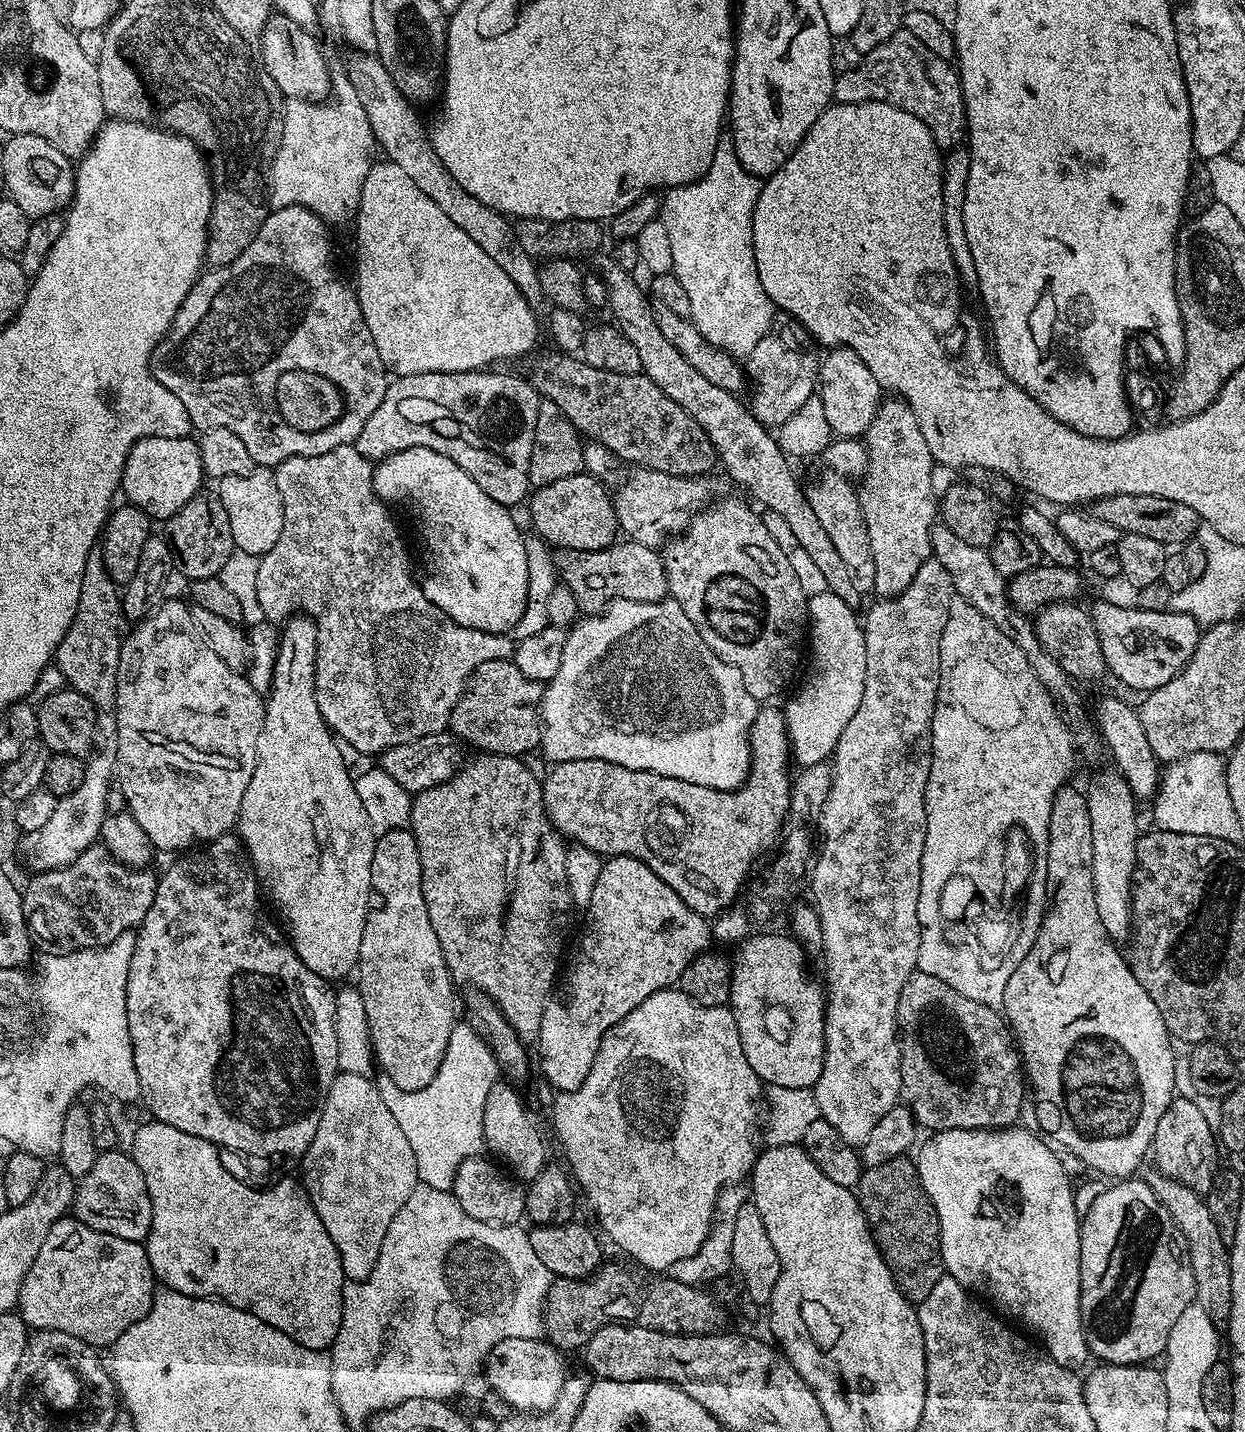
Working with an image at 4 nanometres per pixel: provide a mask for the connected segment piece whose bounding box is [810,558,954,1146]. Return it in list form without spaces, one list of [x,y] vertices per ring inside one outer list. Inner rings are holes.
[[[931,558],[925,561],[906,590],[892,599],[877,599],[875,601],[876,605],[868,613],[863,613],[862,623],[864,625],[864,637],[866,638],[866,690],[862,690],[862,702],[859,704],[854,718],[850,718],[850,723],[846,725],[846,730],[842,730],[842,738],[838,738],[838,746],[834,755],[831,757],[832,785],[830,786],[830,794],[824,803],[824,808],[820,811],[820,819],[818,821],[820,832],[824,835],[824,849],[821,850],[820,857],[818,857],[819,852],[815,857],[815,860],[817,860],[812,868],[812,880],[810,876],[810,888],[812,884],[812,897],[810,897],[810,900],[816,909],[818,918],[822,922],[822,942],[824,943],[822,953],[822,959],[824,959],[824,976],[822,975],[822,980],[826,985],[826,995],[824,998],[824,1061],[822,1062],[822,1074],[818,1078],[814,1091],[823,1120],[830,1122],[830,1126],[834,1126],[834,1130],[838,1132],[845,1142],[853,1146],[861,1146],[866,1142],[866,1138],[870,1135],[870,1130],[873,1130],[874,1126],[881,1121],[882,1116],[890,1111],[892,1107],[896,1106],[900,1100],[900,1046],[896,1026],[896,1011],[898,1010],[898,998],[902,994],[902,986],[906,986],[906,978],[910,978],[910,974],[917,971],[916,963],[918,962],[918,950],[920,949],[918,886],[920,885],[920,875],[922,874],[922,850],[926,842],[926,798],[924,797],[924,791],[926,790],[926,782],[930,778],[930,766],[932,765],[932,715],[936,709],[936,691],[940,685],[940,643],[942,642],[942,630],[946,630],[946,618],[950,614],[950,602],[953,598],[952,583],[950,582],[950,574],[946,574],[946,566],[942,566],[942,562]]]

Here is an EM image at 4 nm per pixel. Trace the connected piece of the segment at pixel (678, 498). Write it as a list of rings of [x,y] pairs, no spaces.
[[[636,468],[629,472],[632,473],[625,478],[624,485],[614,492],[616,523],[627,539],[642,546],[663,549],[666,541],[680,535],[693,516],[713,499],[712,488],[704,478],[662,474],[649,468]]]

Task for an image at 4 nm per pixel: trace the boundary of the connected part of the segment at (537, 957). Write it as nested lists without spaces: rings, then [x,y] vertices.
[[[476,754],[460,765],[460,768],[446,782],[438,786],[430,786],[430,790],[415,793],[412,798],[412,809],[408,819],[410,831],[418,846],[418,854],[422,862],[422,898],[426,898],[426,910],[430,914],[430,926],[434,926],[434,934],[438,934],[438,942],[442,946],[448,962],[448,971],[453,981],[473,984],[473,989],[488,996],[500,1007],[500,1012],[512,1024],[512,1029],[520,1039],[528,1042],[540,1035],[542,1026],[542,1010],[546,1010],[546,1002],[558,980],[558,969],[562,964],[560,951],[564,948],[564,935],[568,932],[568,923],[572,920],[574,905],[570,886],[566,882],[566,854],[568,848],[563,836],[557,832],[550,822],[544,805],[544,785],[541,777],[535,776],[523,763],[519,756],[493,756]]]

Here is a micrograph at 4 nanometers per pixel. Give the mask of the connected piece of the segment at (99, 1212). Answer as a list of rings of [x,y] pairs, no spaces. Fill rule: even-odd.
[[[120,1151],[99,1153],[89,1172],[79,1177],[76,1196],[72,1199],[71,1211],[74,1213],[75,1219],[82,1221],[94,1230],[114,1234],[118,1238],[126,1238],[130,1242],[144,1242],[148,1239],[152,1225],[152,1203],[150,1194],[146,1190],[146,1178],[142,1178],[142,1170],[138,1170],[131,1155],[127,1151]]]

